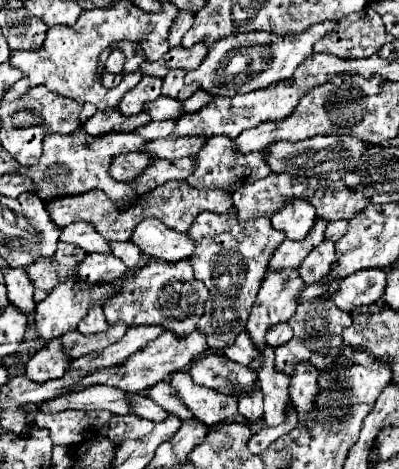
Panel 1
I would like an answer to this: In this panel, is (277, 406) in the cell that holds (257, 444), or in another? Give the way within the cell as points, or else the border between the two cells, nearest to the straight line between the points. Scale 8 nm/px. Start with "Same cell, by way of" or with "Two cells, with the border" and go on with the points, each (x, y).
Two cells, with the border (266, 425), (275, 427), (281, 425), (282, 423), (285, 423), (287, 419), (287, 412), (289, 411), (289, 408), (292, 407)

